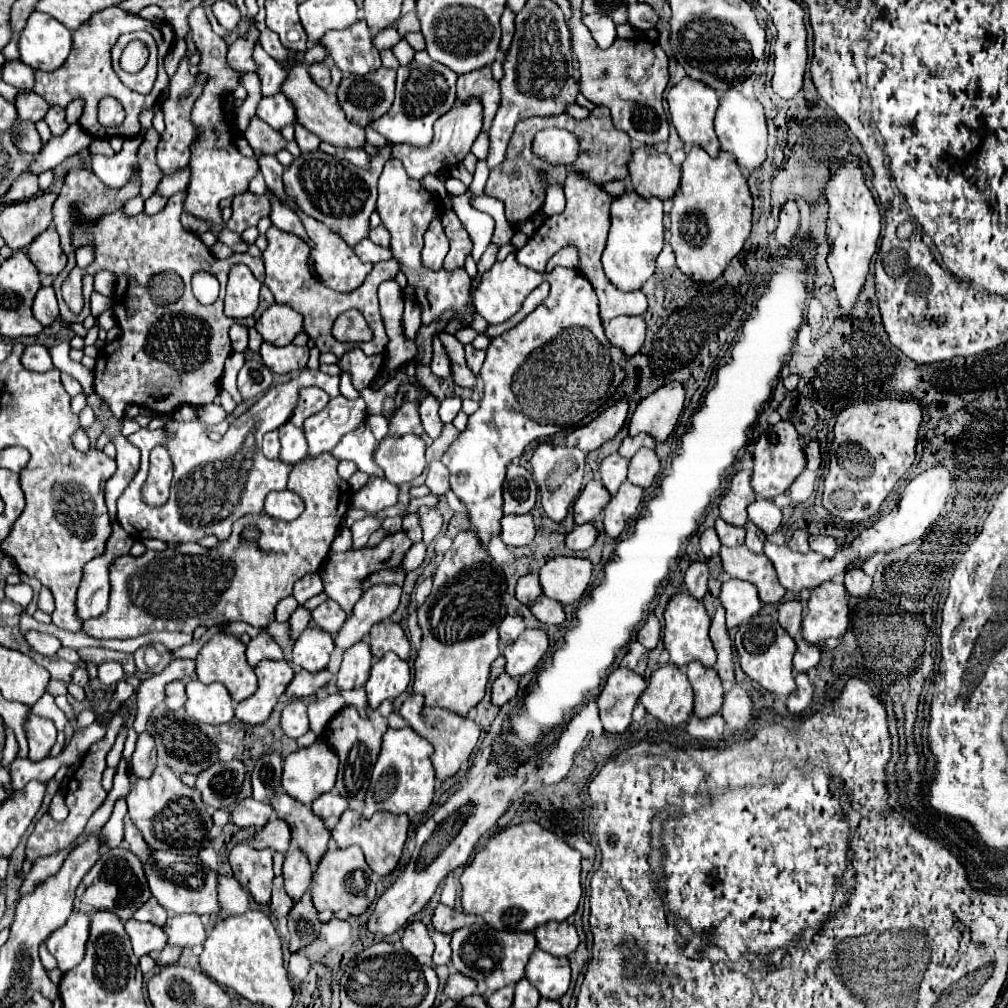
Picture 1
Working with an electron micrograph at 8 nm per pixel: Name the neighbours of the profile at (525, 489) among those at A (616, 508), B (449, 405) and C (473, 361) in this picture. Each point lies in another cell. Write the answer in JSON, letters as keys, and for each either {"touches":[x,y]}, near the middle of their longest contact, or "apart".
{"A":"apart","B":"apart","C":"apart"}

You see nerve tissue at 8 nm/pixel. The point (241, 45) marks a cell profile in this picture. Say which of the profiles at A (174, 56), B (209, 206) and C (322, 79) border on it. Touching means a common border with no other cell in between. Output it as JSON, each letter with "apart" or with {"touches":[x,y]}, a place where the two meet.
{"A":"apart","B":{"touches":[232,65]},"C":"apart"}

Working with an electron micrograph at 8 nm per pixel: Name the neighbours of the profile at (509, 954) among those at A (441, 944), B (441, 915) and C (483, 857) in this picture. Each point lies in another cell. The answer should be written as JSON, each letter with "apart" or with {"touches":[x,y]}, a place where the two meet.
{"A":{"touches":[451,950]},"B":{"touches":[465,926]},"C":{"touches":[503,930]}}

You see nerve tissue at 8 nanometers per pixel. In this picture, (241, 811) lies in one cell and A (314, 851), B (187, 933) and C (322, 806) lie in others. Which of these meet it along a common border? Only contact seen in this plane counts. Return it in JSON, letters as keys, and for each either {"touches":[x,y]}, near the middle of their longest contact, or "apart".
{"A":{"touches":[272,807]},"B":"apart","C":"apart"}

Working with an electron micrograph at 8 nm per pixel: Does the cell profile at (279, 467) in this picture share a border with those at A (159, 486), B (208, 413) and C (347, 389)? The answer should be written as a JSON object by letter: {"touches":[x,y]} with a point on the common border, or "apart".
{"A":{"touches":[147,476]},"B":{"touches":[201,422]},"C":{"touches":[339,384]}}

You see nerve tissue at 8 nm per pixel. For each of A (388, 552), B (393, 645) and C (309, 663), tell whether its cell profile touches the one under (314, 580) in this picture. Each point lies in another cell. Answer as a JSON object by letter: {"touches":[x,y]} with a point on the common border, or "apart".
{"A":{"touches":[321,580]},"B":"apart","C":"apart"}

